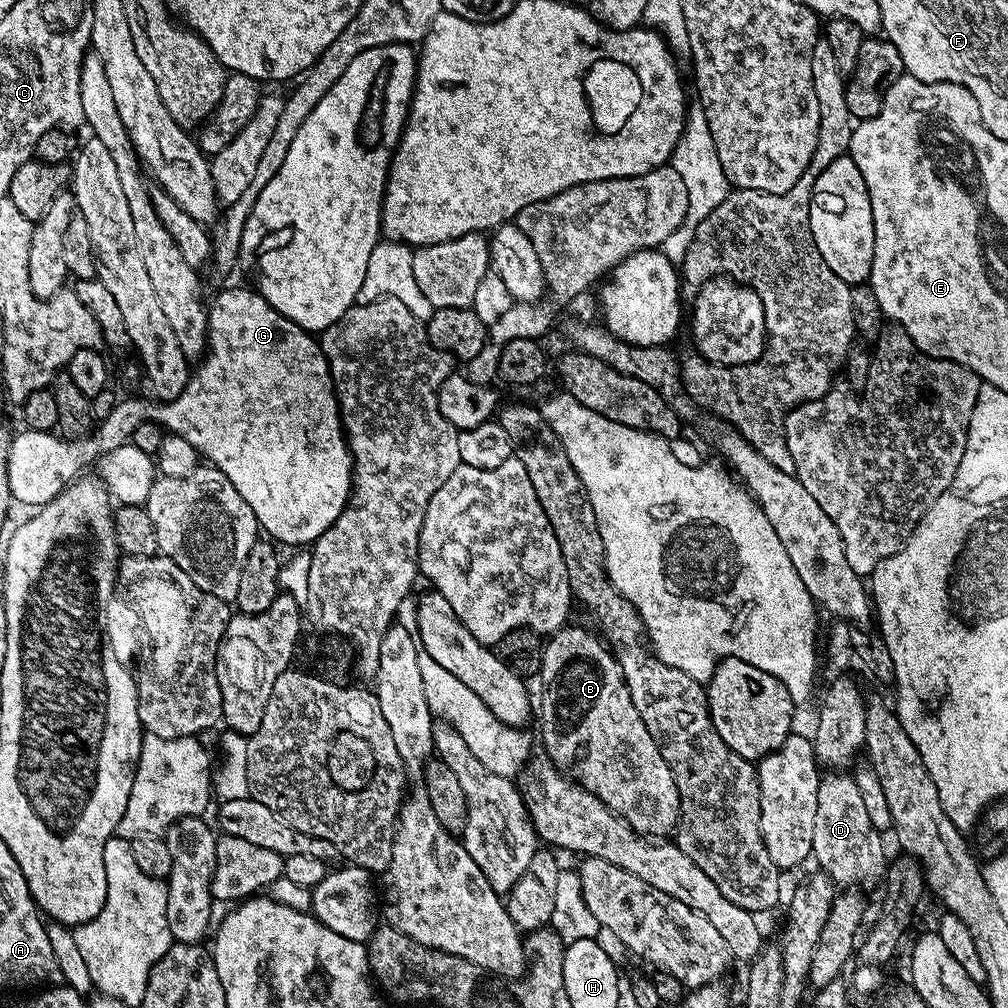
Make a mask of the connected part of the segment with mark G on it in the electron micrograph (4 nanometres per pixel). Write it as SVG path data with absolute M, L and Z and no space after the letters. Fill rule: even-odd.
M251 287L248 288L228 288L225 292L220 292L216 297L213 298L211 302L207 305L207 314L208 314L208 333L207 333L207 349L206 355L199 361L198 366L200 369L193 371L188 377L188 385L182 390L182 394L178 394L178 398L173 400L163 401L162 407L160 407L161 415L161 429L167 430L169 433L174 435L180 435L182 438L186 439L187 442L190 442L190 445L202 454L203 459L207 461L209 465L213 468L217 468L222 474L227 476L238 478L238 487L241 492L243 492L246 497L246 506L250 506L250 510L254 510L256 515L256 523L261 529L264 528L269 537L273 541L279 542L281 545L284 544L300 544L296 546L308 546L311 545L314 541L320 537L321 534L329 528L331 524L335 522L338 518L338 514L342 514L342 510L348 505L348 497L352 494L352 456L348 453L348 441L344 434L344 426L340 422L340 403L336 400L336 390L332 386L332 375L328 369L328 359L324 357L324 351L320 348L320 341L317 339L313 333L308 332L305 328L299 328L294 322L290 322L290 318L286 318L282 314L278 314L278 310L274 310L274 306L270 306L270 302L266 302L266 298L262 298L260 293L253 290ZM296 444L308 444L308 452L300 452L300 448Z

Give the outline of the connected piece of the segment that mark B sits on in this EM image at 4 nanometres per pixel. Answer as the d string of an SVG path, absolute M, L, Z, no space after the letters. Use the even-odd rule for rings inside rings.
M565 626L560 631L551 633L542 648L538 679L540 679L540 684L544 689L540 692L540 704L538 700L538 716L540 712L540 740L544 743L544 748L542 748L543 755L552 759L553 766L559 768L565 776L581 784L590 794L597 796L615 816L621 816L636 832L641 832L643 836L651 836L653 838L667 837L669 834L675 833L680 822L680 795L678 794L678 786L674 782L672 768L666 762L666 758L662 758L662 754L658 750L650 730L646 730L646 722L642 722L642 718L630 698L630 690L626 686L624 675L620 672L617 657L613 653L611 656L603 648L605 645L599 635L596 635L597 637L591 636L584 628L572 627Z

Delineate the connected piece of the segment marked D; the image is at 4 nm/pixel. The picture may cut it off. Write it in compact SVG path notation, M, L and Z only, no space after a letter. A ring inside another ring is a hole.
M830 770L823 773L820 778L820 785L818 786L818 813L815 814L814 818L814 842L812 843L812 856L814 860L820 864L819 868L835 885L842 888L863 888L866 890L873 889L877 887L882 880L882 877L886 875L886 869L888 865L888 856L886 855L886 850L884 848L884 842L882 840L883 835L881 831L874 829L872 826L872 821L867 815L867 809L865 809L865 803L863 803L863 797L860 790L854 780L854 776L851 773L843 772L840 770ZM864 856L872 856L872 860L876 860L876 864L880 864L880 876L872 876L872 880L856 880L856 876L860 876L860 872L864 872Z

